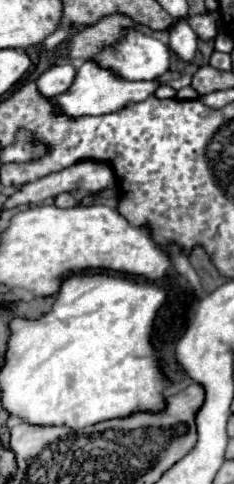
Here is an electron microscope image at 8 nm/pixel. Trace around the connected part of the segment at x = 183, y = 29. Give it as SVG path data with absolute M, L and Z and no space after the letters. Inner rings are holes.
M177 20L175 26L169 30L169 46L185 62L193 60L197 52L197 42L199 42L197 34L185 20Z

